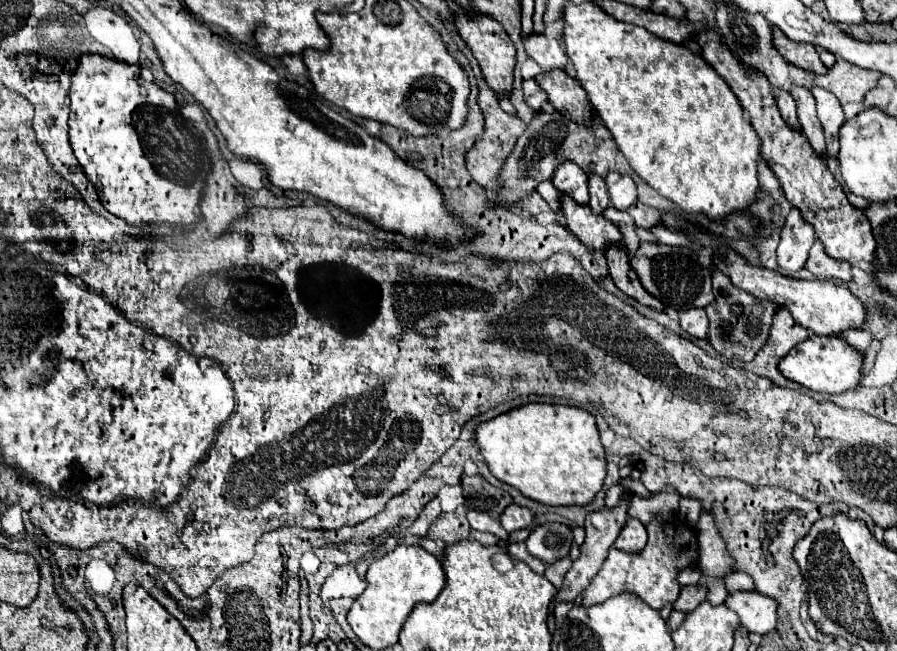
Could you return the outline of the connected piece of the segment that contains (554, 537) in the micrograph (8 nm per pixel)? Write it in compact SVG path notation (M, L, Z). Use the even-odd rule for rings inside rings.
M540 524L530 532L526 546L532 556L552 564L568 556L572 546L572 532L564 524Z

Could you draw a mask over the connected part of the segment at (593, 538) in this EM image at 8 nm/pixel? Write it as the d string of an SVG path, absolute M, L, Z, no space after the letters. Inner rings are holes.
M624 498L622 504L616 506L616 508L600 508L600 510L596 510L596 512L590 512L590 516L586 516L586 524L584 524L584 528L586 528L586 540L584 540L584 544L580 546L580 552L582 552L582 554L580 554L580 558L572 564L572 568L566 572L564 582L562 582L562 586L558 588L558 592L556 592L554 600L552 600L552 604L572 602L574 598L578 598L578 596L582 594L582 590L592 582L594 574L598 574L602 562L604 562L606 556L608 556L608 550L614 546L614 542L616 542L616 538L620 536L620 532L622 532L626 520L628 520L628 516L626 516L626 498Z

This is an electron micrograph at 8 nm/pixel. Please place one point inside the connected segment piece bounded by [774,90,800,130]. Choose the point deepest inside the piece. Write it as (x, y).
(784, 99)

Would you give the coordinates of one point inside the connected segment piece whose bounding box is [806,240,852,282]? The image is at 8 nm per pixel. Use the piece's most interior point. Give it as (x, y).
(819, 263)

